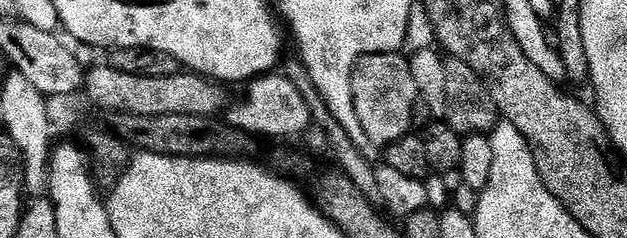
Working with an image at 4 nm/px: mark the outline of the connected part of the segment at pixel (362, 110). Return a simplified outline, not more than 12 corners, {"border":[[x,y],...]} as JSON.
{"border":[[399,53],[365,56],[352,70],[353,105],[372,144],[412,130],[420,102]]}

